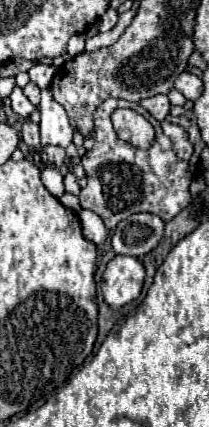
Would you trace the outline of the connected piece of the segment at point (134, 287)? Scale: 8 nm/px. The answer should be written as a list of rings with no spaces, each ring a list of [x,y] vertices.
[[[115,256],[103,272],[103,298],[111,308],[121,308],[139,298],[145,280],[145,270],[135,256]]]

